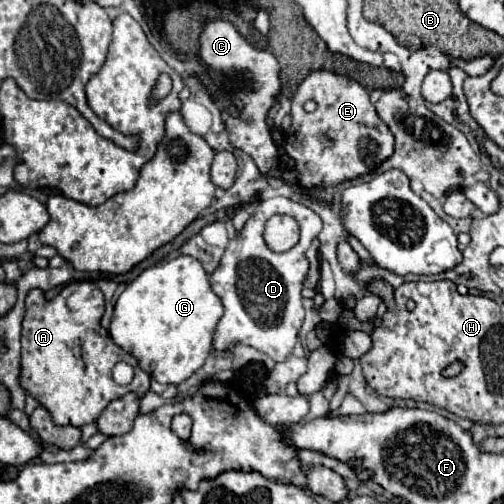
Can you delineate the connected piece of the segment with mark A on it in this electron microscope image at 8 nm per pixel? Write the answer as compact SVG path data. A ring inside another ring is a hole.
M95 282L67 284L61 294L49 302L43 298L41 290L31 290L27 296L21 336L21 386L51 412L51 418L59 426L71 424L81 428L85 424L95 424L111 400L123 398L127 392L143 398L149 390L151 376L139 368L137 358L119 348L111 338L99 336L99 320L105 310L103 304L103 292ZM121 360L135 368L135 378L129 386L117 384L115 392L111 370L115 362Z

